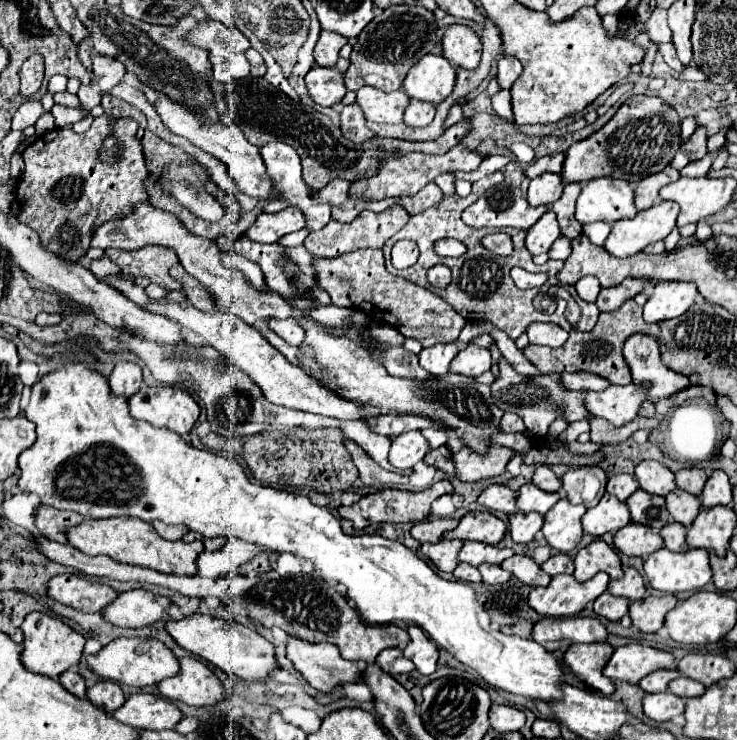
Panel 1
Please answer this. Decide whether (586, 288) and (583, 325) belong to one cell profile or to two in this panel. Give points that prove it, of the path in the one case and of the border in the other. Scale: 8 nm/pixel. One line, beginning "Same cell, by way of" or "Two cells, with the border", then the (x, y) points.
Two cells, with the border (574, 286), (579, 297), (583, 299), (583, 301), (586, 301), (587, 303), (595, 303)

